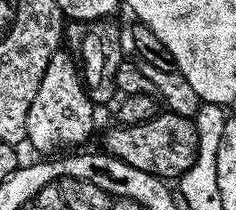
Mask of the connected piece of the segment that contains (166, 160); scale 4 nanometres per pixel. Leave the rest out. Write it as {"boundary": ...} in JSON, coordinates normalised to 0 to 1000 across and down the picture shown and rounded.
{"boundary":[[[682,538],[602,595],[487,595],[441,643],[436,714],[513,757],[602,824],[636,824],[699,862],[758,857],[839,748],[839,633],[831,590],[801,552]]]}

